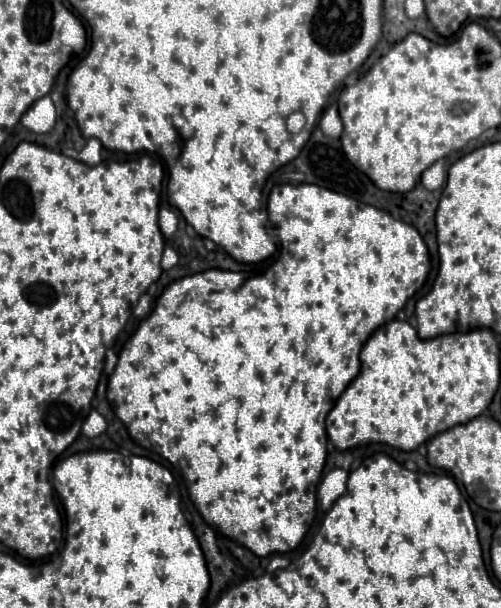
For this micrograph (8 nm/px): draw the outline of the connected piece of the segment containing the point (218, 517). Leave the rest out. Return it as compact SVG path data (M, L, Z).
M284 184L272 188L268 196L268 218L276 226L276 234L280 240L280 254L276 264L268 266L264 274L240 280L236 272L228 270L206 270L192 276L184 276L172 282L156 300L150 316L144 318L132 338L124 344L118 364L108 380L108 400L114 406L116 416L126 424L130 436L144 448L160 452L174 468L182 472L188 480L188 492L202 514L202 518L216 526L226 536L234 538L238 544L250 548L256 556L268 554L284 554L294 550L304 534L308 532L314 514L316 514L316 490L318 480L326 462L326 428L324 420L338 396L346 390L346 386L354 380L360 370L360 350L362 344L370 338L370 334L390 322L398 310L404 308L406 300L422 288L428 270L428 248L418 234L418 230L410 224L404 224L392 218L388 212L378 210L370 204L362 204L346 194L338 194L334 190L316 186L316 184Z

